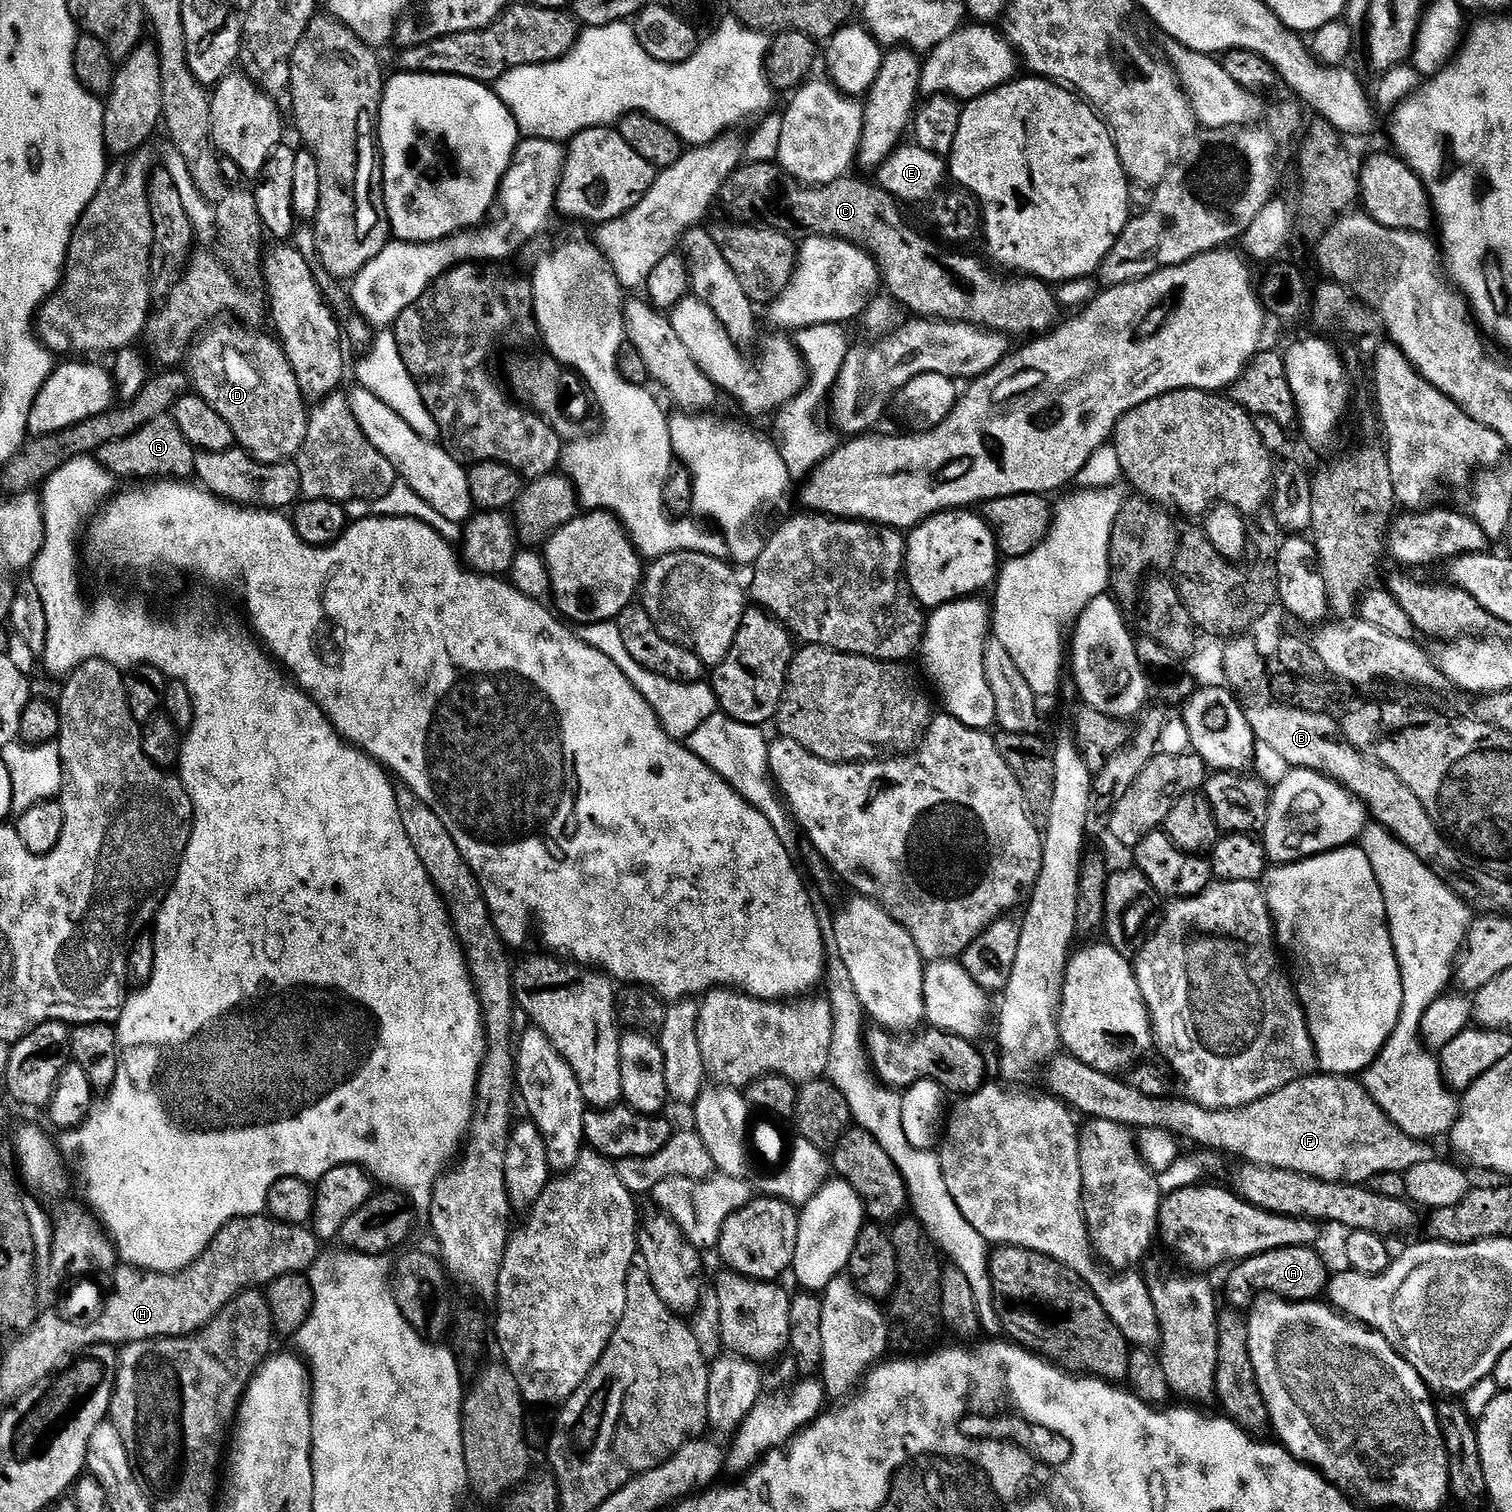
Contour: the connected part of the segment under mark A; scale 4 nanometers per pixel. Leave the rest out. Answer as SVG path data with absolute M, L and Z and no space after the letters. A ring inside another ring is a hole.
M1342 1234L1323 1237L1318 1241L1316 1248L1317 1251L1320 1250L1320 1257L1313 1247L1294 1246L1274 1249L1239 1261L1230 1268L1232 1270L1226 1278L1223 1296L1225 1303L1231 1309L1238 1309L1239 1301L1236 1300L1236 1292L1240 1292L1240 1288L1248 1288L1248 1292L1244 1292L1244 1301L1248 1304L1259 1292L1268 1292L1264 1294L1291 1303L1307 1303L1319 1299L1327 1289L1330 1279L1328 1273L1331 1275L1344 1273L1351 1269L1351 1264L1346 1251L1346 1240ZM1326 1269L1329 1271L1327 1274Z

